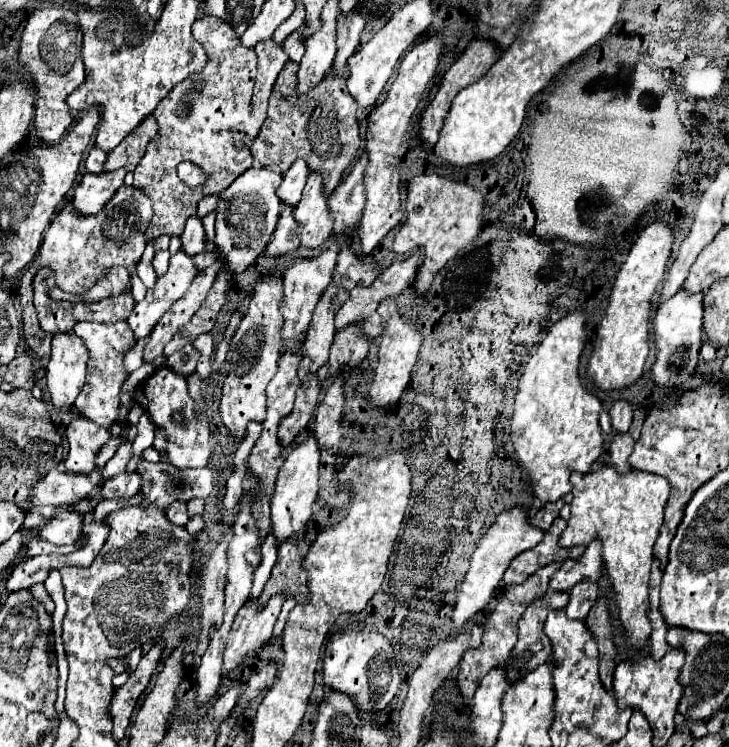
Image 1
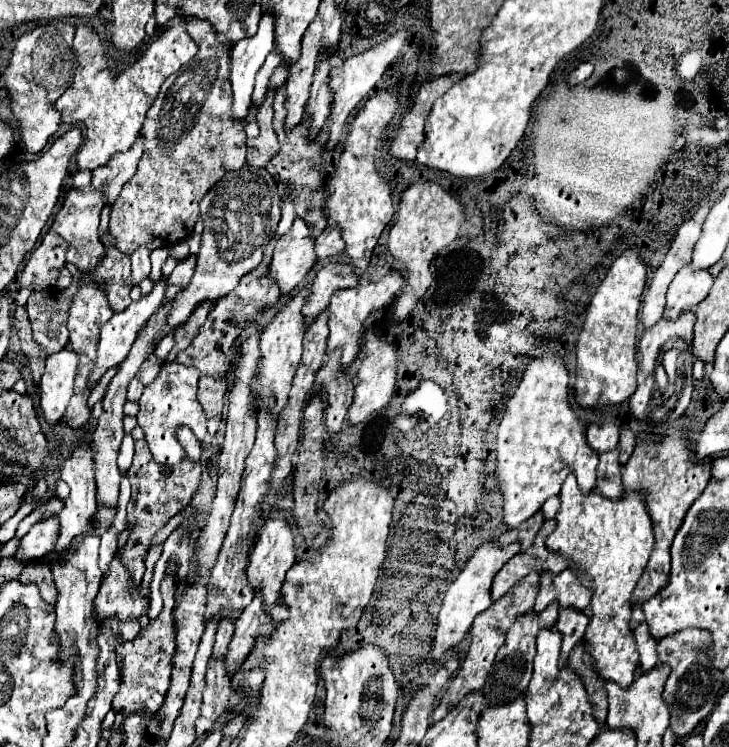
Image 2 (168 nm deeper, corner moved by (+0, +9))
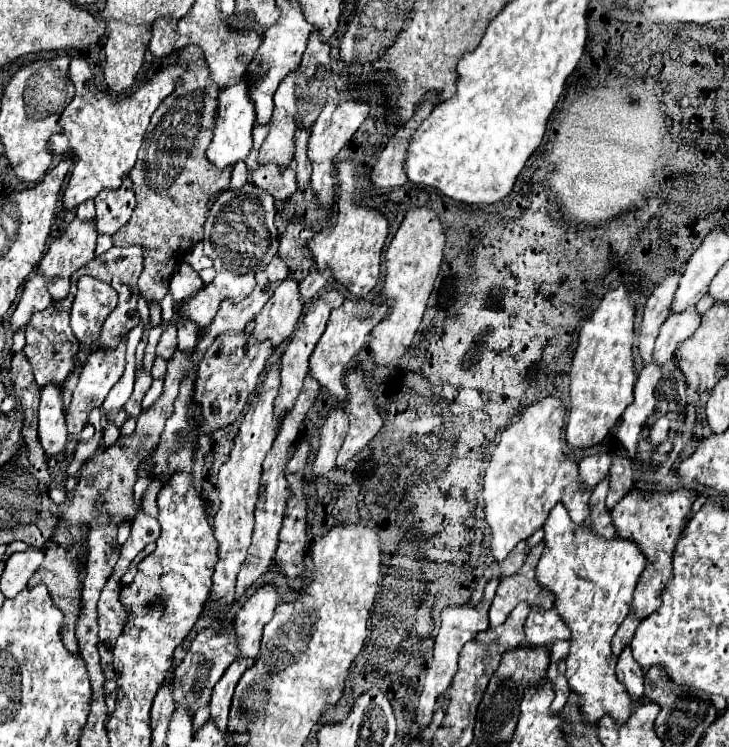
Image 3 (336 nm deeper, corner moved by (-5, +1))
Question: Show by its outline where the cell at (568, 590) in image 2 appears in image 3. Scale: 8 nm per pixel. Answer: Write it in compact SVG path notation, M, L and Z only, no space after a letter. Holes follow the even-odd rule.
M530 609L530 615L526 619L526 645L536 647L536 645L546 645L556 639L570 639L570 629L566 629L566 621L554 613L554 609Z

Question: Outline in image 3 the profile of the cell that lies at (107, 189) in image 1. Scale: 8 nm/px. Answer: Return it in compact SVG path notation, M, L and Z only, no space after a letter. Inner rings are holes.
M72 219L72 223L68 225L68 229L50 243L50 247L48 247L46 255L42 257L38 269L46 277L46 281L50 281L48 291L50 291L50 295L54 299L64 299L68 295L66 285L70 287L70 281L66 281L66 279L70 279L70 275L76 269L84 267L86 263L90 263L96 257L96 253L94 253L94 249L96 249L96 237L98 237L98 231L96 231L96 225L94 225L94 219L88 219L88 221Z

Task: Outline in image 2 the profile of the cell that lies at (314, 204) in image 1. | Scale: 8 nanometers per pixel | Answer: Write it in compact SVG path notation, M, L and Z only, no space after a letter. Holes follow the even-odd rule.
M299 217L295 219L291 231L277 241L269 277L279 285L281 295L291 295L315 265L313 245L315 241L309 237L309 227Z

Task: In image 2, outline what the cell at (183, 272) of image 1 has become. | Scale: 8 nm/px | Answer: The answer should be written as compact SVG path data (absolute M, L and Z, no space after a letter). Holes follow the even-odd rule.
M161 279L161 281L153 287L153 291L151 291L147 297L143 297L141 301L131 303L125 311L115 313L115 315L101 327L101 339L99 339L99 343L97 343L97 361L95 361L95 367L93 367L91 375L89 375L89 385L91 385L91 387L95 387L95 385L99 383L99 379L107 373L107 369L111 369L113 365L125 361L125 357L127 357L127 353L129 353L129 349L131 349L135 337L137 337L139 327L159 309L159 305L161 305L161 301L163 301L163 297L165 297L165 289L167 289L167 281Z

